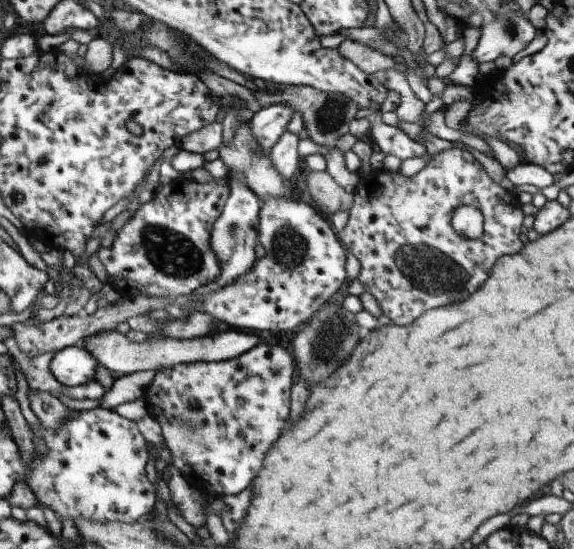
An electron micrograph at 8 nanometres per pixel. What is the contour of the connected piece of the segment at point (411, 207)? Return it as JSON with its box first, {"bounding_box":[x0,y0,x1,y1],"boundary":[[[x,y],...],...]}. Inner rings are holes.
{"bounding_box":[337,147,525,326],"boundary":[[[459,147],[445,149],[437,153],[423,169],[419,170],[419,172],[410,178],[405,178],[400,170],[390,172],[387,170],[375,169],[370,173],[363,174],[360,176],[360,182],[356,190],[353,192],[353,206],[351,206],[349,212],[349,219],[346,226],[343,230],[338,232],[337,236],[339,236],[339,240],[345,245],[348,252],[353,253],[353,256],[359,258],[361,271],[359,271],[357,277],[359,282],[364,285],[365,291],[371,293],[375,299],[377,299],[377,302],[383,311],[383,315],[388,316],[392,320],[392,324],[399,326],[411,324],[413,320],[417,320],[425,311],[429,311],[432,308],[439,308],[439,306],[445,306],[445,304],[451,304],[451,302],[465,300],[469,294],[473,294],[473,292],[489,278],[493,264],[495,264],[501,256],[519,252],[525,243],[524,236],[521,233],[521,226],[523,226],[523,217],[525,214],[521,210],[518,198],[513,192],[506,191],[493,182],[493,180],[489,178],[489,175],[487,175],[487,172],[485,172],[481,163],[475,159],[475,156],[469,153],[469,151]],[[463,204],[473,205],[482,212],[484,218],[484,234],[481,238],[477,238],[477,240],[459,236],[459,234],[453,230],[453,226],[451,226],[451,217],[453,217],[455,207],[459,207],[459,205]]]}

